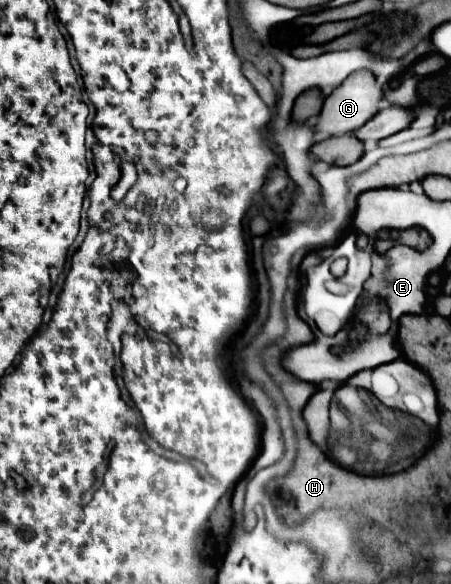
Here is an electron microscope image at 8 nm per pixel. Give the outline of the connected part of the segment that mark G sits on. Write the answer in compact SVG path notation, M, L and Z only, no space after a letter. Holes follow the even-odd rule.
M357 72L355 76L351 74L339 88L335 88L325 98L323 110L319 114L319 122L315 124L315 132L319 136L343 136L343 134L351 134L355 130L359 130L361 126L365 126L383 106L385 106L385 98L383 98L383 90L377 86L377 78L369 76L369 72L361 72L361 74ZM369 80L373 80L373 84Z

